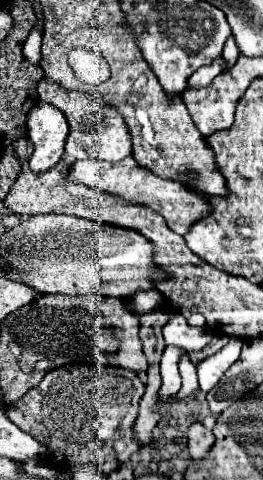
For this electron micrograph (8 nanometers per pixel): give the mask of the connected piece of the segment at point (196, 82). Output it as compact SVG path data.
M217 58L213 64L195 70L195 72L191 74L191 78L189 78L189 84L191 84L191 86L207 86L215 76L219 76L219 74L223 72L223 68L225 68L223 58Z

